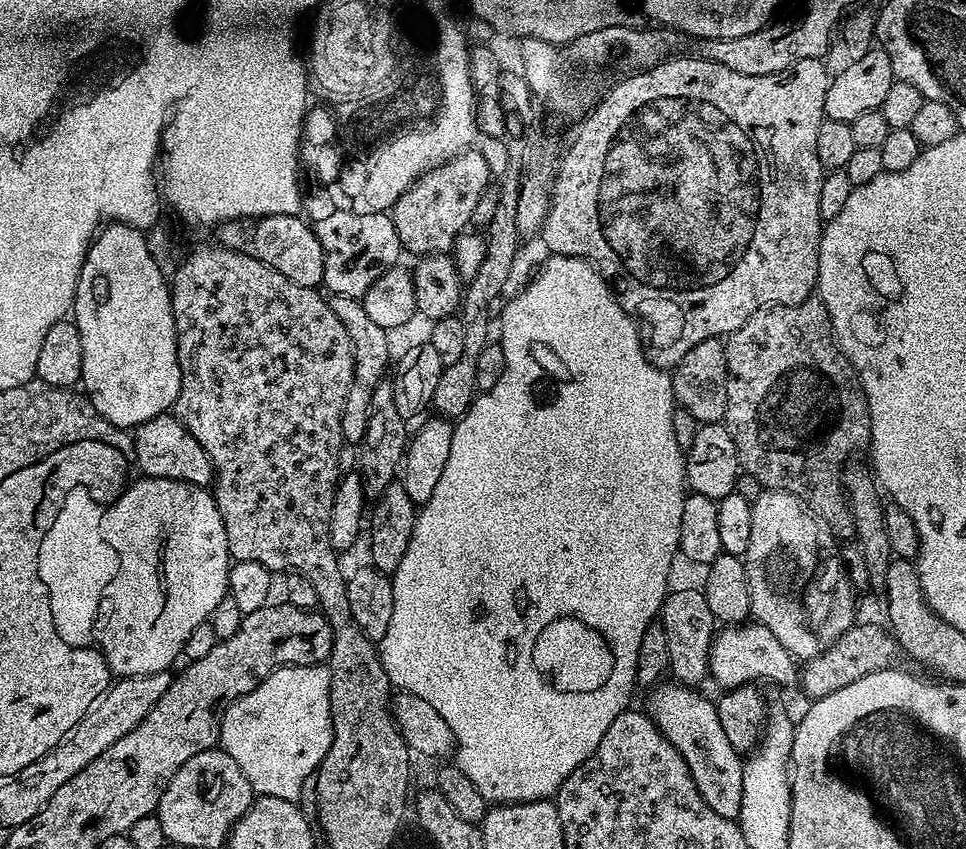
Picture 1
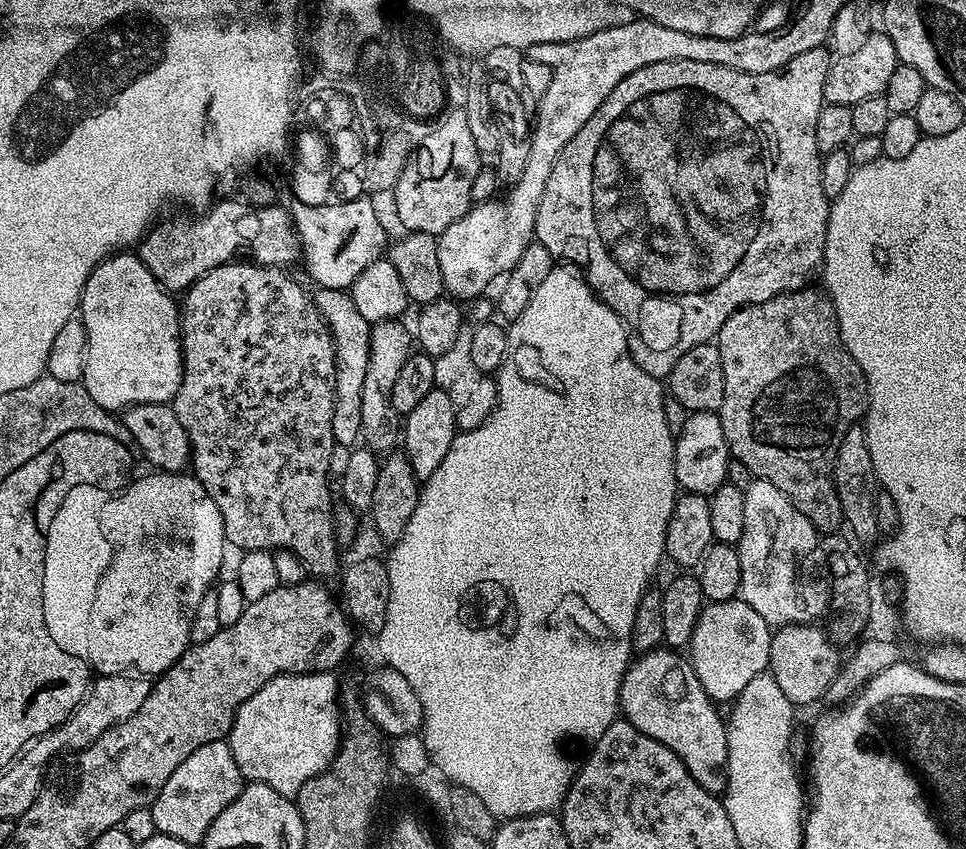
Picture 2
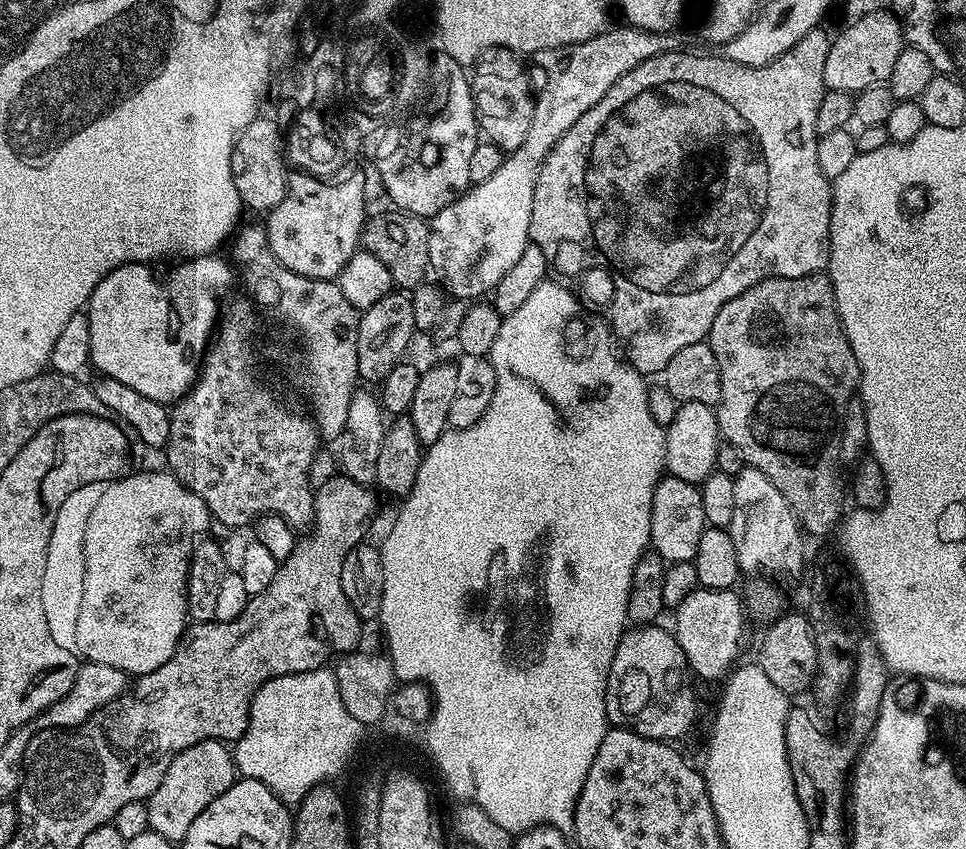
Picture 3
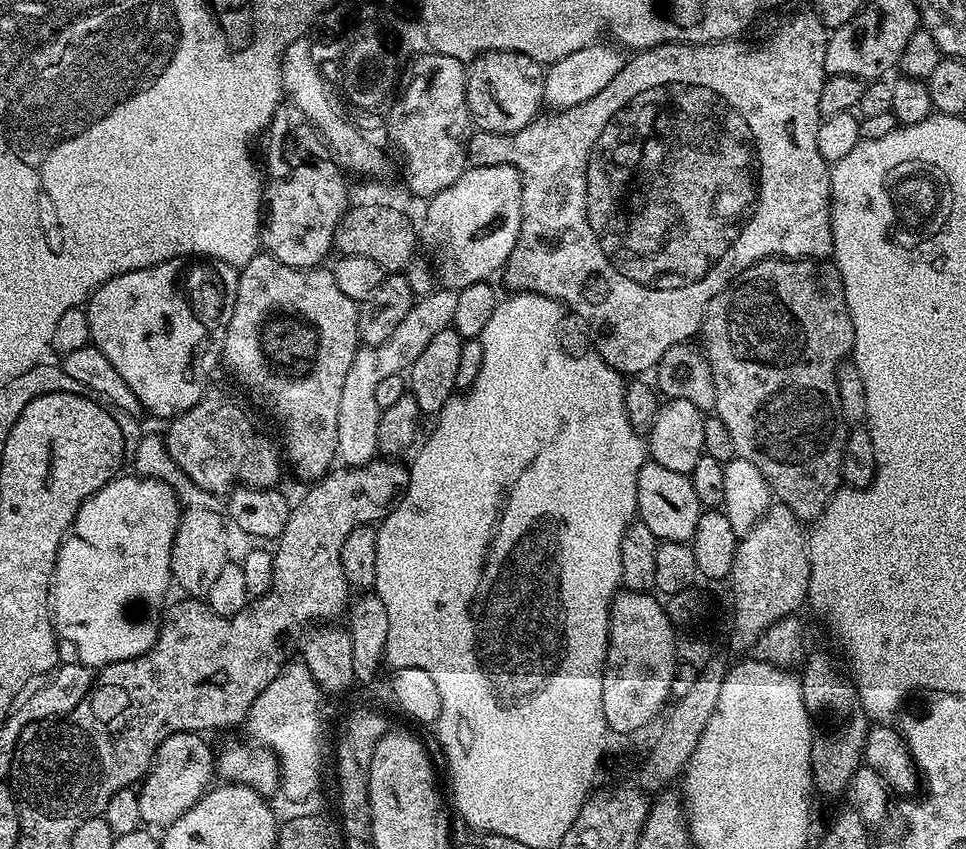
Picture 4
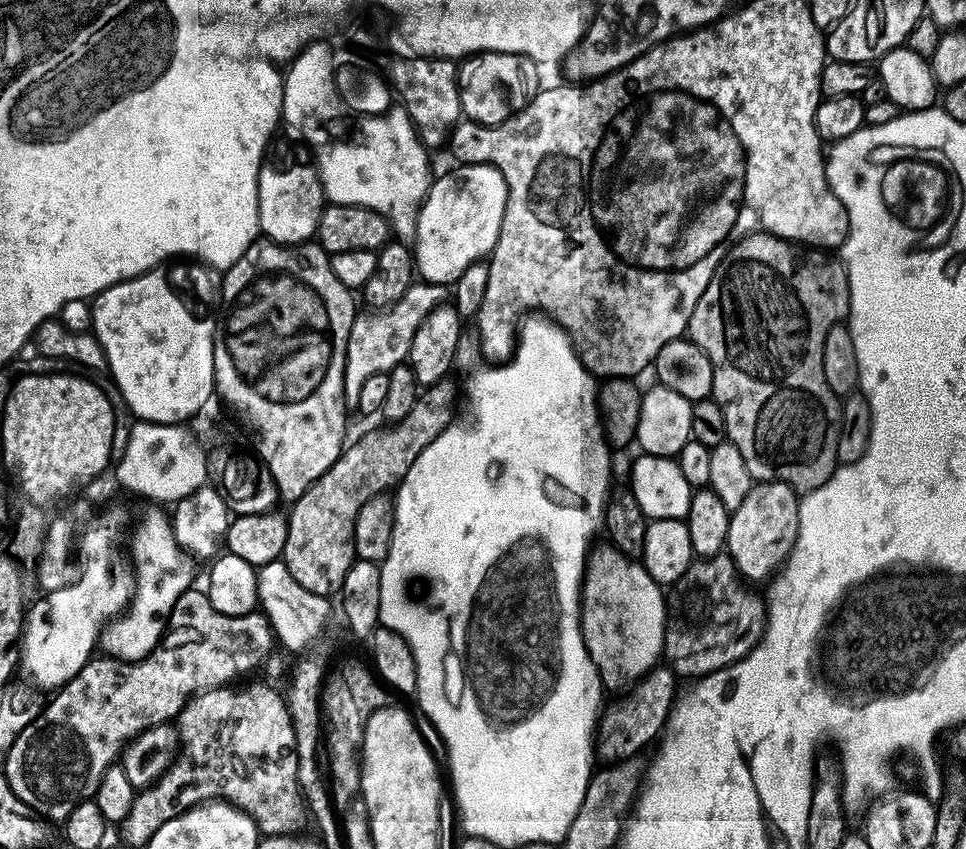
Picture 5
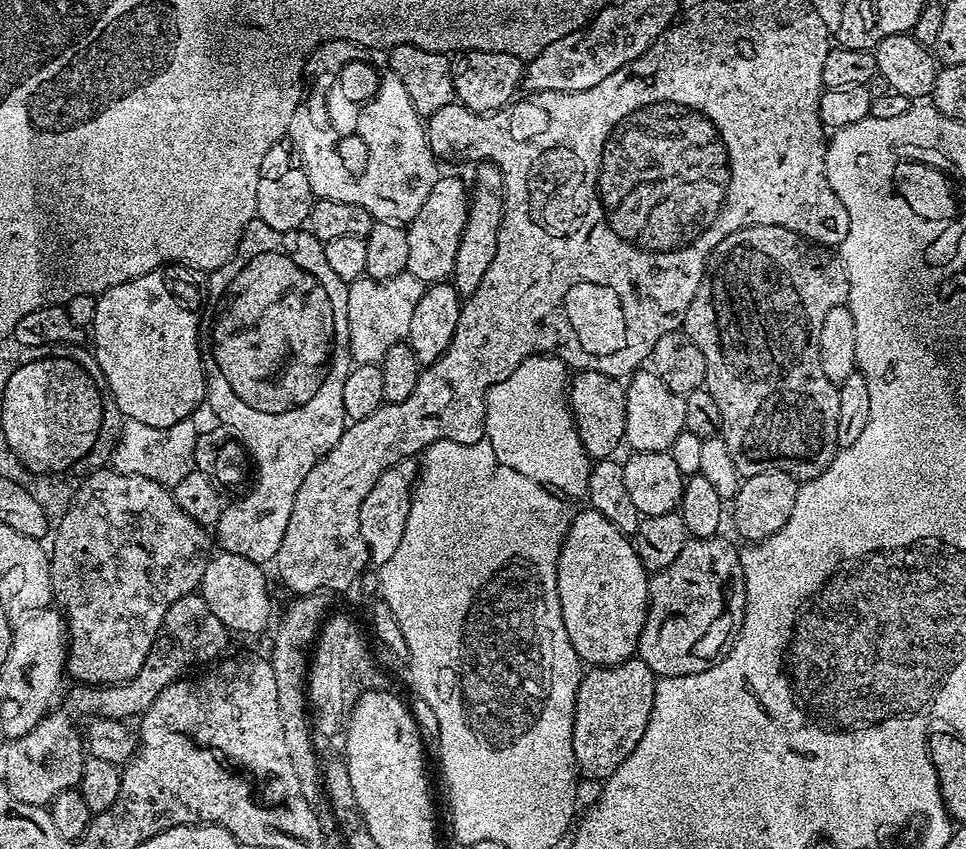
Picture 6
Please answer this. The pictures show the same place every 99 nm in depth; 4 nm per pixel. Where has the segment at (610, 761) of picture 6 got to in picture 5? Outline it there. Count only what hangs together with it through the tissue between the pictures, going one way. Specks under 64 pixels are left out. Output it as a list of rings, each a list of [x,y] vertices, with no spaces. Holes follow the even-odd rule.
[[[657,666],[635,685],[631,694],[628,694],[633,696],[628,696],[617,704],[609,703],[603,709],[596,729],[596,752],[599,759],[601,756],[604,762],[631,760],[639,753],[636,752],[639,748],[646,747],[652,739],[653,743],[665,731],[672,706],[678,699],[676,683],[678,683],[678,677],[671,668]]]

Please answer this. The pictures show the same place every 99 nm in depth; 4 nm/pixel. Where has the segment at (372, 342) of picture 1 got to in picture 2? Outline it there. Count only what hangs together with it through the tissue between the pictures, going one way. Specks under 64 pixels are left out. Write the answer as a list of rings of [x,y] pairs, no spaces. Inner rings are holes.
[[[317,287],[314,292],[316,308],[328,323],[332,341],[336,347],[336,413],[334,414],[334,438],[337,445],[352,444],[361,439],[362,430],[362,382],[370,362],[370,334],[372,325],[362,318],[351,295],[342,288]]]

